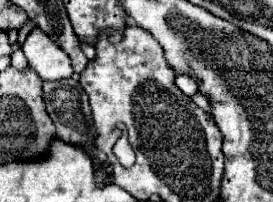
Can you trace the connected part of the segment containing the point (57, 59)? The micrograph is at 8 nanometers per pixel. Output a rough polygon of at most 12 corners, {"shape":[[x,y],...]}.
{"shape":[[46,32],[28,34],[24,54],[42,80],[72,76],[68,54]]}

